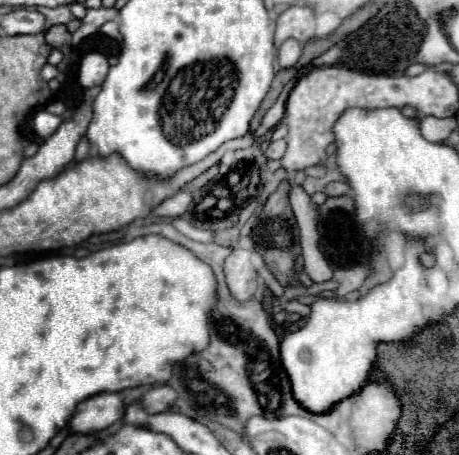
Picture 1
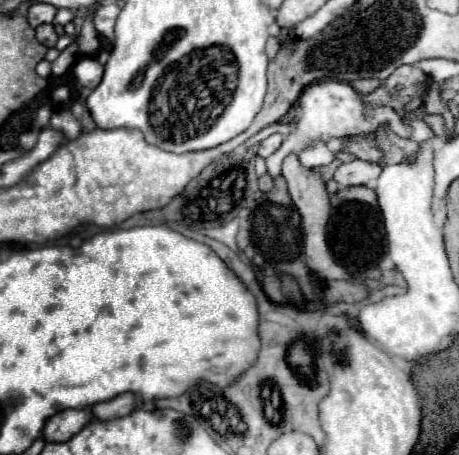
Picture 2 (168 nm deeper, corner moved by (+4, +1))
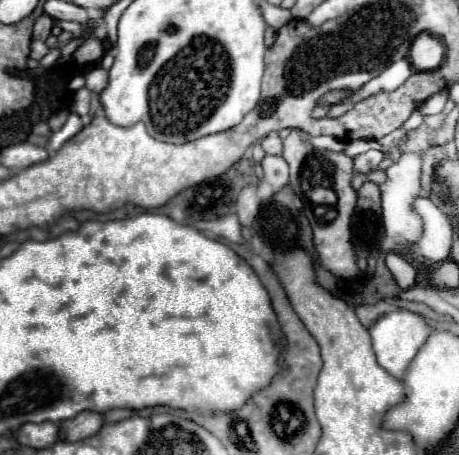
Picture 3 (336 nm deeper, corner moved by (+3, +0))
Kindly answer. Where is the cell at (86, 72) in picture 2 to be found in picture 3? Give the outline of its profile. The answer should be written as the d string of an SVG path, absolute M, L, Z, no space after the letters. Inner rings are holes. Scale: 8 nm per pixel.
M95 66L93 70L89 70L87 72L87 88L91 90L91 92L103 92L103 88L107 86L107 70L105 68L101 68L101 66Z

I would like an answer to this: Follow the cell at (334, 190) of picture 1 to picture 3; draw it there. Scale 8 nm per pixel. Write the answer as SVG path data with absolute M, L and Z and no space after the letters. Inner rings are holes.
M367 150L355 158L355 170L357 172L369 172L379 166L379 162L385 158L381 150Z

